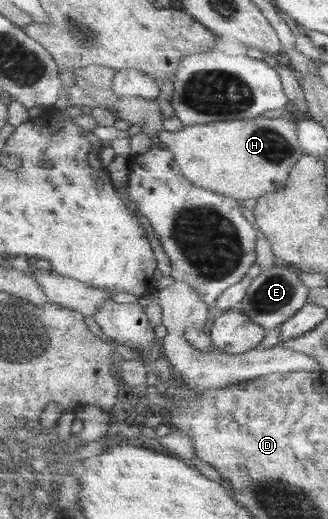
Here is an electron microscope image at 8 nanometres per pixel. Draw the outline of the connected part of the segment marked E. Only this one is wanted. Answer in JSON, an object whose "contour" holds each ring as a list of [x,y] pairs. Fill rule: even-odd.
{"contour":[[[273,266],[253,279],[246,298],[237,305],[237,309],[241,310],[264,329],[276,329],[286,320],[294,317],[296,312],[300,311],[300,308],[309,303],[310,291],[312,289],[302,282],[300,273],[297,273],[296,270]]]}

